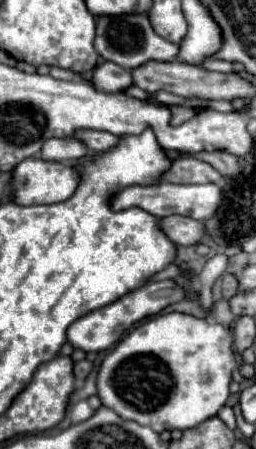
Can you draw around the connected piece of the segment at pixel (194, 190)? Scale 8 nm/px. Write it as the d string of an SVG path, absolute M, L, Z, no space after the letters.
M161 182L157 186L129 186L123 192L119 192L113 200L111 206L115 210L127 210L127 208L141 208L157 218L165 218L171 214L181 214L181 216L191 216L195 220L209 220L217 212L217 208L223 202L223 190L219 184L171 184L171 182Z

